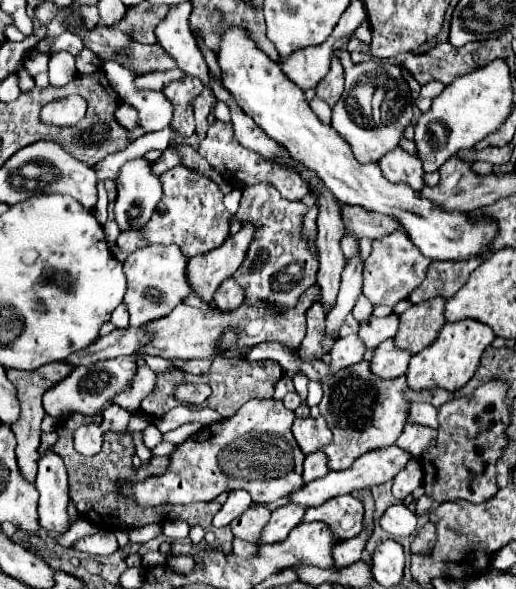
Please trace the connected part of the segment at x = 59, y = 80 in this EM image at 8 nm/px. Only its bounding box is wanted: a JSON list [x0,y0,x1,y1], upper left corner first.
[48,51,76,87]

